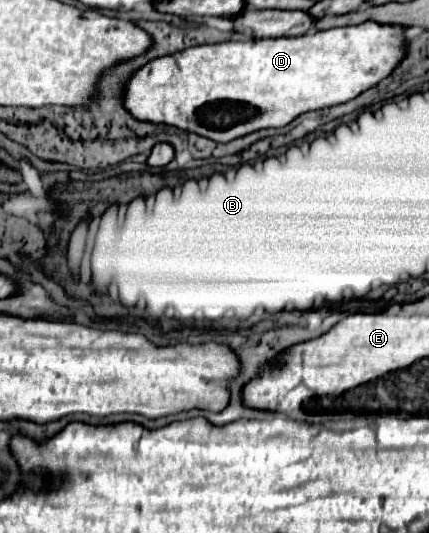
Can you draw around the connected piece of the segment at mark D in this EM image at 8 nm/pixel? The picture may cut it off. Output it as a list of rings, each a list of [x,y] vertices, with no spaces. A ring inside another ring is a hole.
[[[377,22],[278,38],[257,39],[246,30],[243,36],[251,38],[247,42],[227,40],[219,44],[203,44],[149,60],[127,80],[123,106],[139,122],[177,126],[215,142],[231,142],[263,128],[283,128],[305,112],[343,104],[375,86],[387,78],[399,64],[399,58],[403,58],[403,32],[405,30],[395,26],[379,26]]]

